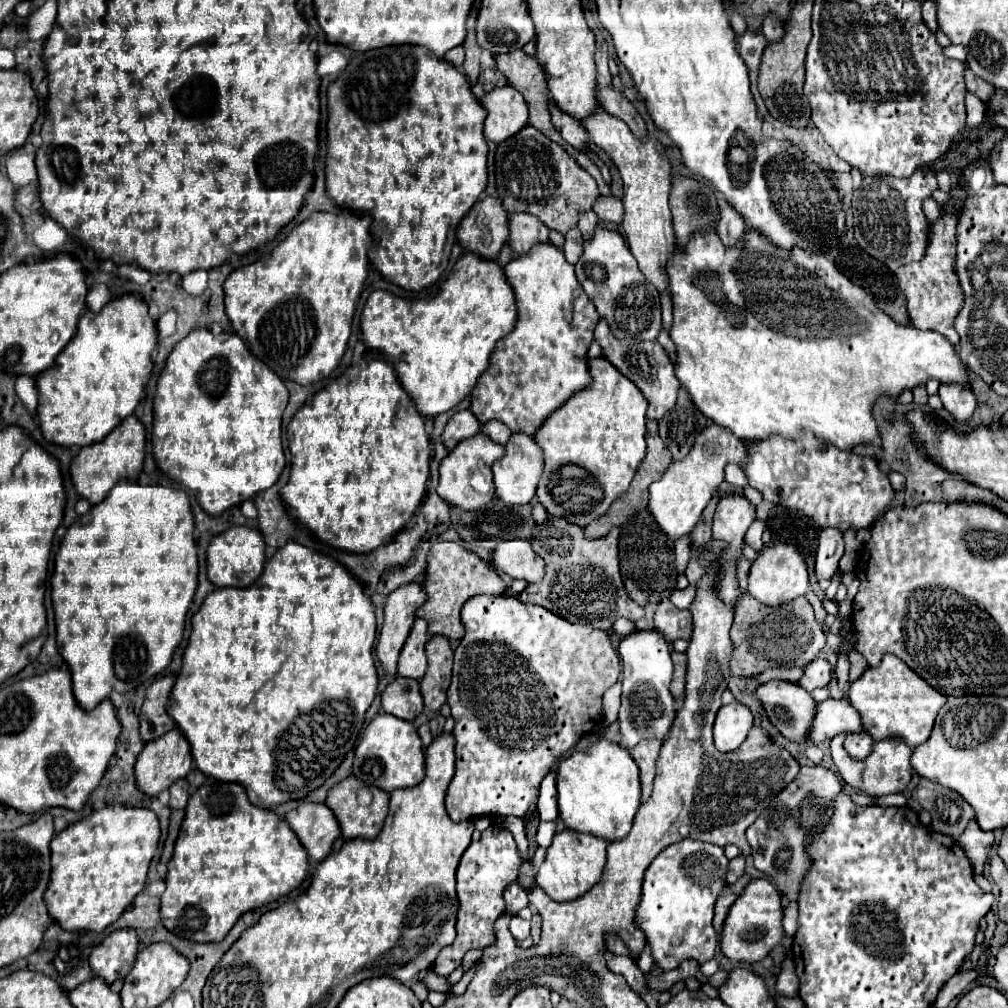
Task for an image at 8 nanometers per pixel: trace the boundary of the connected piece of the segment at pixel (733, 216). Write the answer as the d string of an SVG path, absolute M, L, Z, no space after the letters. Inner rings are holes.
M721 202L719 206L719 222L717 222L717 234L723 240L723 244L731 246L745 234L745 218L727 202Z

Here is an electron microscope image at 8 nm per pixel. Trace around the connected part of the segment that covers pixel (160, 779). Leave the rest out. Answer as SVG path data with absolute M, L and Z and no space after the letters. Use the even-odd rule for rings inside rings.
M175 728L169 730L167 734L163 734L157 740L151 740L143 746L137 762L135 762L135 784L137 788L147 794L147 796L157 796L161 790L167 790L171 786L171 782L185 778L193 768L193 756L191 756L191 748L185 740L185 736Z

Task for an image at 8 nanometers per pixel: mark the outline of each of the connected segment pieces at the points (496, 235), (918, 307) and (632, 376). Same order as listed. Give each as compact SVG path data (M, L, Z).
M491 196L475 202L457 226L457 242L485 260L495 260L507 238L507 212L503 210L499 198Z
M959 182L949 190L949 200L945 206L941 206L941 216L937 222L929 224L929 242L923 260L901 266L897 270L897 286L907 298L907 314L915 328L921 330L935 330L943 334L953 346L959 344L959 334L953 328L955 316L963 308L963 294L959 290L955 272L953 272L953 260L955 260L955 226L959 222L959 216L963 210L963 202L967 198L967 192Z
M599 320L597 328L595 328L595 340L599 342L599 346L603 348L603 356L625 376L629 378L645 396L645 400L649 402L647 408L647 418L651 420L659 420L663 418L663 414L667 410L671 410L671 406L675 406L675 398L677 398L677 390L679 390L679 380L675 378L675 370L673 370L673 362L669 360L667 352L663 350L663 346L659 342L643 342L637 338L623 338L617 340L611 334L611 328L607 326L605 320Z

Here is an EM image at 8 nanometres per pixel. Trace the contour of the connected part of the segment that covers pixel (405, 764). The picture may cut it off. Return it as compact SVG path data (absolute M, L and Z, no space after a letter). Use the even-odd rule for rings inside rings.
M377 714L365 728L355 750L353 776L363 784L377 786L385 792L419 784L425 778L425 754L417 728L411 722L403 722L391 714Z

